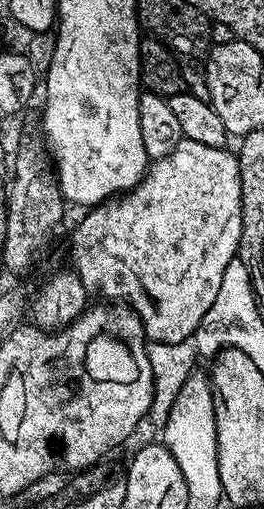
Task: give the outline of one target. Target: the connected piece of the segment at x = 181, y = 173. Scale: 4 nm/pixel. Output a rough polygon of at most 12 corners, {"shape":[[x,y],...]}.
{"shape":[[183,141],[70,237],[87,294],[191,340],[238,256],[229,148]]}

